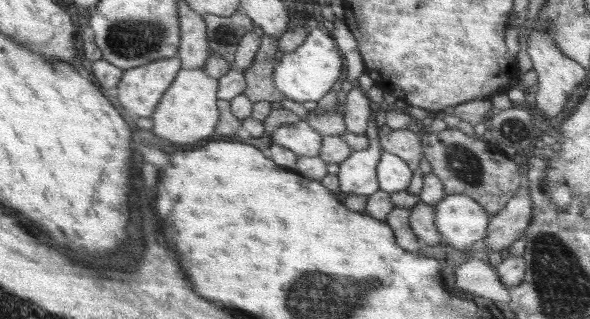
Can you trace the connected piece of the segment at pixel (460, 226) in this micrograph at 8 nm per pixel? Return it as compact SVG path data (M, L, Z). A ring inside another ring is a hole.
M447 194L434 209L438 233L445 244L460 251L486 237L493 217L477 200L464 194Z

